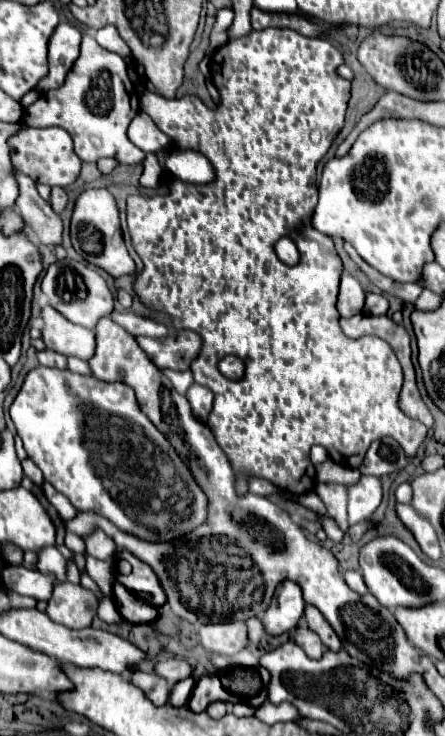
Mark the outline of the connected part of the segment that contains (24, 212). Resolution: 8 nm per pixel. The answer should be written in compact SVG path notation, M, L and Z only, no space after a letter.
M17 172L17 178L19 178L19 198L15 202L17 212L27 222L27 226L31 228L31 232L41 244L49 248L59 246L61 232L63 232L61 216L55 214L51 210L51 204L39 196L35 182L31 178L19 172Z

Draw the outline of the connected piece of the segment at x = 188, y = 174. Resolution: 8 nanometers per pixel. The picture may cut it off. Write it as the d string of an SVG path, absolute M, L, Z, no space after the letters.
M161 150L157 158L161 166L181 182L209 184L215 180L215 168L197 150Z

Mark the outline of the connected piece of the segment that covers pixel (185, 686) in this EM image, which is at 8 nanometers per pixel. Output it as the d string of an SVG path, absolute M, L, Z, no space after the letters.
M189 676L189 678L181 680L181 682L177 682L177 684L173 686L173 690L171 690L169 702L171 702L173 706L183 706L183 704L187 704L193 686L195 686L195 678L193 678L193 676Z

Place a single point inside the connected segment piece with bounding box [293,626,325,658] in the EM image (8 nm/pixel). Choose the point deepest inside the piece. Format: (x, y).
(307, 639)

